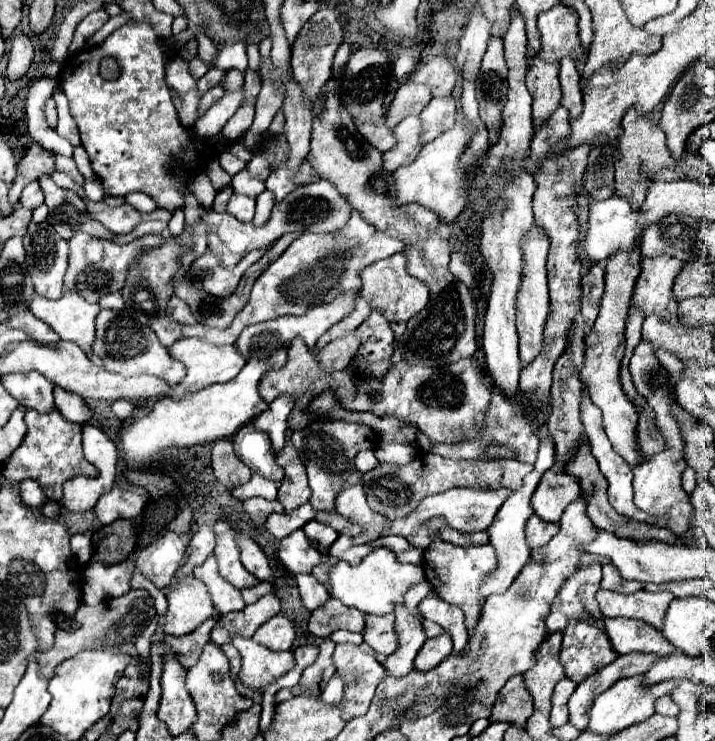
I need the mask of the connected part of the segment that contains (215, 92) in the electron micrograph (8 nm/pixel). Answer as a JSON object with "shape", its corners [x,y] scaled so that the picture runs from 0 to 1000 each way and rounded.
{"shape":[[[302,116],[302,119],[291,121],[291,124],[280,132],[280,140],[277,140],[277,159],[285,157],[288,148],[294,148],[294,143],[310,132],[310,127],[313,127],[313,124],[310,124],[310,116]]]}

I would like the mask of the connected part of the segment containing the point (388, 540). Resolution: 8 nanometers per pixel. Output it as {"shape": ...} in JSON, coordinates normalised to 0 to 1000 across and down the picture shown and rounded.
{"shape":[[[537,723],[537,726],[517,731],[517,737],[537,737],[537,740],[545,740],[548,745],[565,745],[568,740],[573,740],[571,729],[562,723]]]}

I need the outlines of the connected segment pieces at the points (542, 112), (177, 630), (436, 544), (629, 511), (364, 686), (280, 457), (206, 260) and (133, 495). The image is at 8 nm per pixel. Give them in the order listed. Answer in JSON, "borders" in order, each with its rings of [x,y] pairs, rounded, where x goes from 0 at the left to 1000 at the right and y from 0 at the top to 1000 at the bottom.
{"borders":[[[[752,76],[744,78],[736,100],[736,116],[747,132],[744,159],[764,162],[764,157],[772,157],[786,130],[783,113],[780,113],[780,86],[761,84]]],[[[271,777],[243,785],[232,799],[235,799],[232,804],[235,826],[229,831],[232,856],[243,856],[243,858],[266,856],[285,837],[305,829],[288,791]]],[[[618,699],[601,702],[601,707],[596,707],[596,713],[601,713],[601,723],[607,726],[601,731],[601,740],[593,742],[593,772],[596,772],[596,783],[604,788],[607,799],[618,810],[641,818],[649,826],[649,831],[652,831],[652,848],[660,856],[663,848],[666,848],[666,842],[669,842],[671,823],[674,823],[674,812],[669,810],[671,785],[697,761],[694,758],[691,740],[685,734],[674,734],[674,737],[666,737],[666,734],[657,734],[657,737],[635,737],[629,731],[621,731],[613,723],[613,718],[618,713],[627,713],[624,702],[618,702]]],[[[820,524],[814,526],[811,559],[814,559],[814,572],[817,572],[817,580],[820,580],[822,596],[825,596],[825,602],[828,602],[828,613],[831,613],[831,618],[836,621],[839,634],[842,634],[842,640],[845,640],[848,648],[850,648],[850,675],[853,675],[856,686],[859,686],[864,694],[870,694],[870,696],[876,696],[876,699],[884,699],[884,702],[890,702],[890,704],[915,707],[917,699],[895,691],[895,688],[887,683],[887,677],[884,677],[884,669],[887,669],[887,664],[884,664],[884,632],[876,626],[876,621],[873,621],[870,615],[864,615],[864,613],[856,607],[853,594],[850,594],[850,588],[848,588],[848,583],[845,583],[845,578],[842,578],[842,556],[839,556],[836,548],[831,548],[831,543],[825,540]]],[[[470,869],[464,893],[470,899],[470,910],[481,918],[484,955],[478,955],[478,969],[490,972],[506,966],[520,947],[526,926],[540,912],[537,899],[495,869]]],[[[400,586],[400,599],[397,599],[394,610],[386,613],[386,623],[400,637],[400,642],[389,659],[389,675],[400,691],[408,691],[411,686],[417,686],[434,675],[434,656],[431,656],[431,642],[428,642],[425,626],[417,618],[414,605],[408,602],[406,586]]],[[[361,337],[361,340],[350,340],[344,348],[338,348],[324,364],[319,362],[310,362],[305,348],[297,343],[297,340],[288,340],[283,343],[280,348],[274,348],[266,359],[269,370],[283,381],[283,391],[297,397],[297,399],[305,399],[305,402],[316,402],[327,394],[327,389],[333,386],[341,364],[347,359],[352,359],[372,337]]],[[[165,648],[165,653],[137,675],[131,691],[143,707],[154,707],[165,699],[190,699],[199,691],[199,686],[201,672],[179,650]]]]}

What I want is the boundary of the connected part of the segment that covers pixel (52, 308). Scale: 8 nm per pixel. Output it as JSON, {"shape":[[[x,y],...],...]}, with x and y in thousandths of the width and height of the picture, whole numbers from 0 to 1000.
{"shape":[[[95,394],[84,405],[67,405],[50,397],[42,418],[50,429],[64,435],[87,459],[106,462],[120,475],[120,480],[129,483],[134,426],[140,421],[137,410],[120,408],[106,394]]]}

